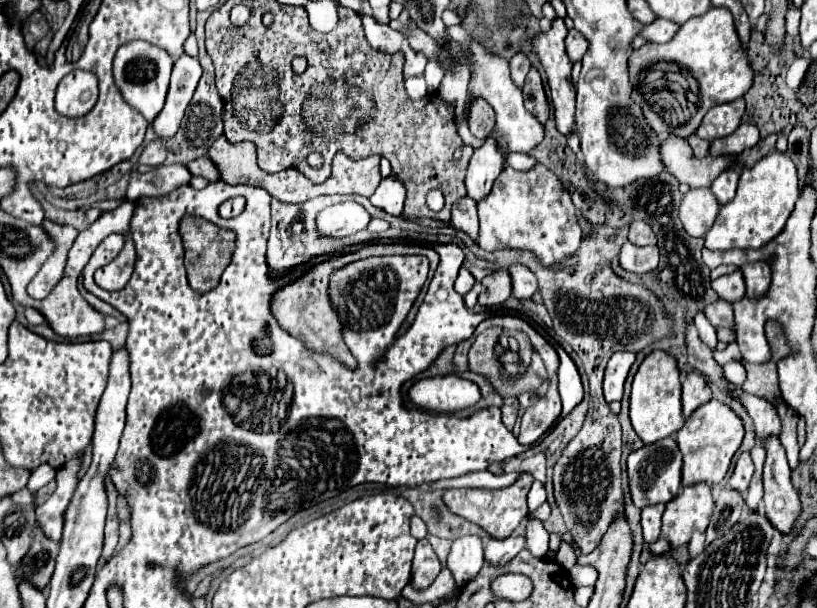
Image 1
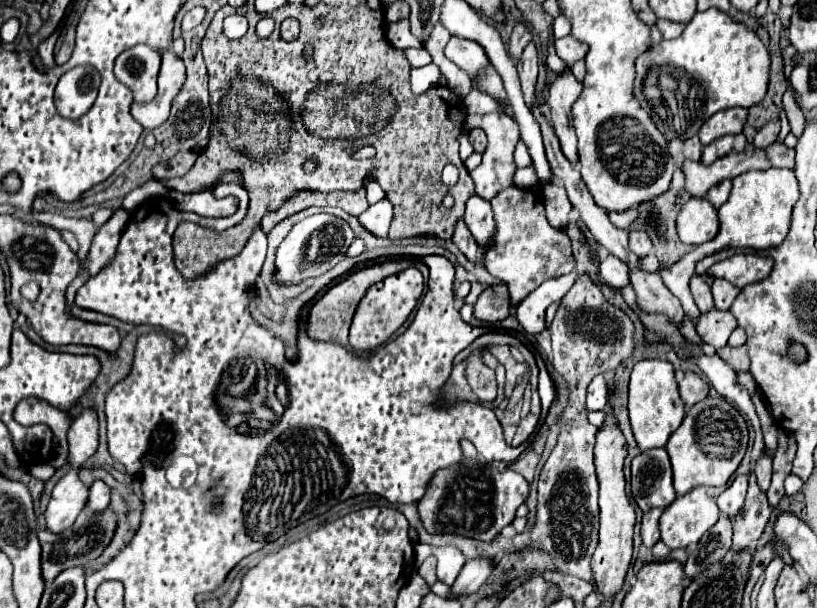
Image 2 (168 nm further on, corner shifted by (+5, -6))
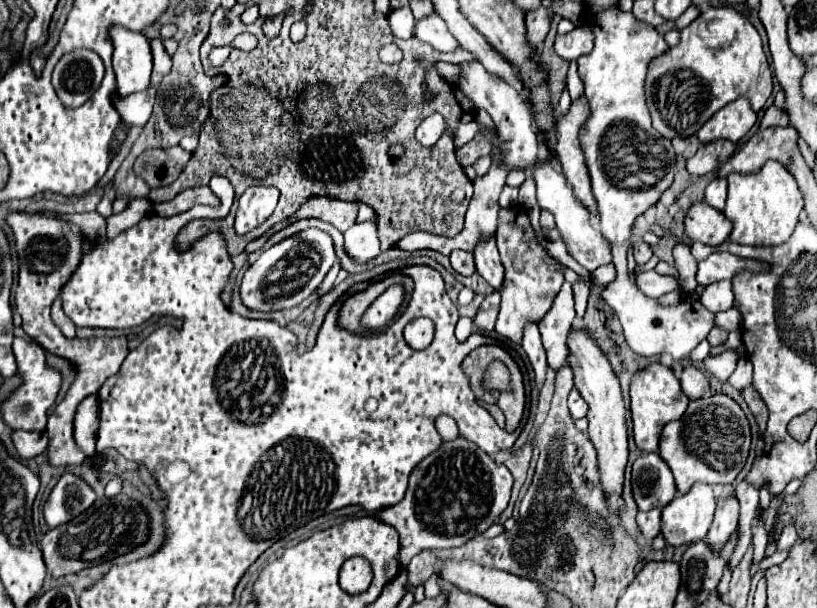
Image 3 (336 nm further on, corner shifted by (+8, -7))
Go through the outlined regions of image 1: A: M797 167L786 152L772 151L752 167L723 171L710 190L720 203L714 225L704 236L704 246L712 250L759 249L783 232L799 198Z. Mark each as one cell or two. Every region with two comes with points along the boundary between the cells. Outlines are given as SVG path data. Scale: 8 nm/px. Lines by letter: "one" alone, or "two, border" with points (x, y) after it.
A: two, border (740, 171), (732, 199), (720, 206)

